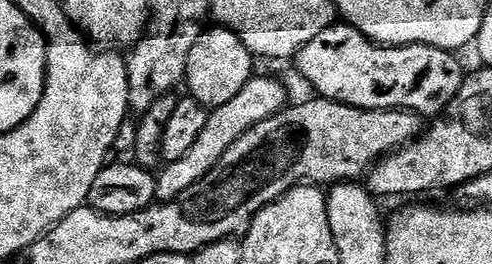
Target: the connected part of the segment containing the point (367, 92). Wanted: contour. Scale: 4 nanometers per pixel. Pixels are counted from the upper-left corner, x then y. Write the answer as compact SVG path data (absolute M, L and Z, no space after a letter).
M334 24L326 26L323 32L319 32L319 36L315 36L315 40L310 40L307 44L303 44L303 48L295 55L295 63L297 62L297 70L303 77L309 81L309 86L313 89L314 95L326 98L332 102L342 102L348 106L354 106L360 110L411 110L415 114L422 116L440 116L444 114L447 104L451 104L451 100L455 100L455 92L459 92L459 88L465 83L467 77L466 71L461 71L461 62L456 53L440 50L434 46L427 44L411 44L410 46L383 46L380 42L373 42L370 38L363 36L361 32L354 29L348 24Z

